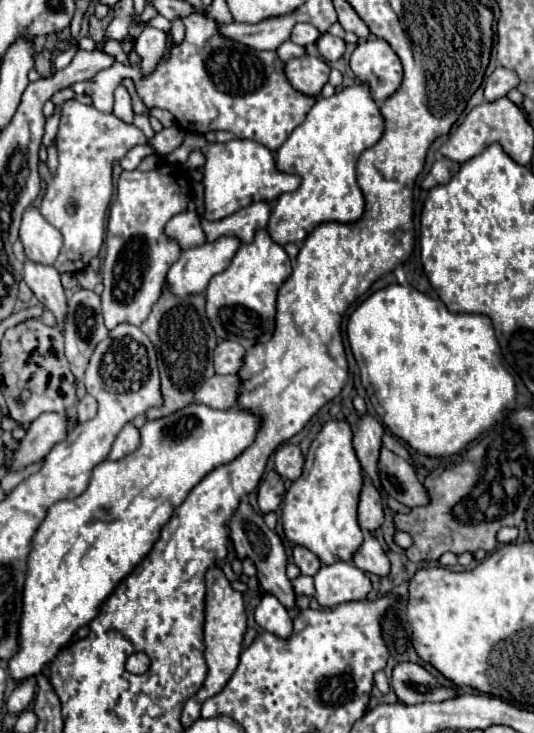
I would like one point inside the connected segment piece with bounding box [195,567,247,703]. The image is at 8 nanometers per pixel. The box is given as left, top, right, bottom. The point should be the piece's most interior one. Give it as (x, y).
(225, 626)

